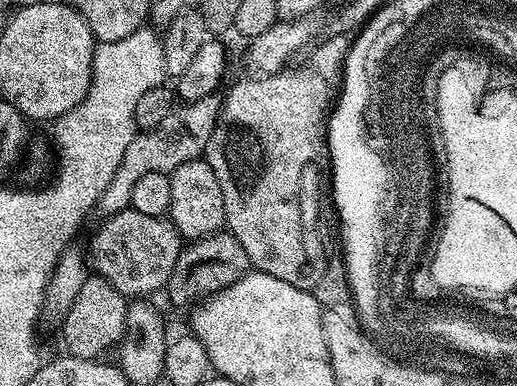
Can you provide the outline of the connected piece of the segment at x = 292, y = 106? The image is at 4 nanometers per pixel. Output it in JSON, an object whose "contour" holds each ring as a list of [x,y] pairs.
{"contour":[[[312,67],[305,69],[293,69],[280,73],[270,73],[268,75],[252,75],[246,81],[237,81],[229,89],[229,94],[224,94],[223,108],[217,126],[213,129],[213,134],[209,144],[205,146],[203,154],[204,160],[208,161],[211,171],[215,171],[215,179],[219,179],[219,187],[223,187],[223,203],[225,204],[225,224],[228,232],[243,243],[243,251],[247,251],[247,259],[250,266],[258,273],[275,275],[275,279],[283,279],[283,283],[291,283],[291,287],[308,289],[313,291],[315,287],[315,273],[309,273],[309,265],[305,265],[305,245],[301,245],[300,225],[298,224],[298,190],[301,182],[301,165],[305,161],[313,161],[317,153],[321,153],[321,145],[329,145],[329,115],[331,112],[331,90],[327,83],[323,83],[323,75],[315,71]]]}

